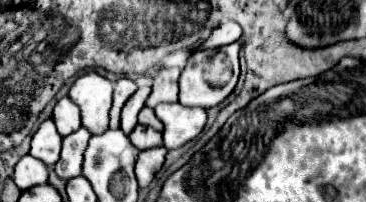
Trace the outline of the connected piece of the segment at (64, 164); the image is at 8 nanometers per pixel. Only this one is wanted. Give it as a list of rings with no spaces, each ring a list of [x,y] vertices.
[[[79,128],[77,132],[63,138],[63,150],[61,158],[55,164],[55,172],[63,180],[71,180],[75,176],[81,176],[81,164],[83,164],[83,152],[87,148],[91,134],[85,128]]]

